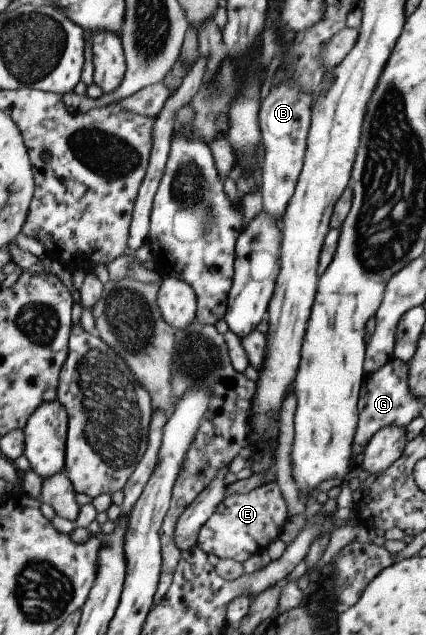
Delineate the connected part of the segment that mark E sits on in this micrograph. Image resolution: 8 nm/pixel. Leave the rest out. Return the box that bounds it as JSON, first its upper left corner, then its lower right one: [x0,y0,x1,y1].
[196,482,287,563]

